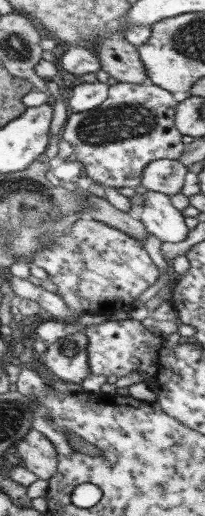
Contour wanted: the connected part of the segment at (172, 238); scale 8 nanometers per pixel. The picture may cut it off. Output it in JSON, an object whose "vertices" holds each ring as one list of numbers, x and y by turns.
{"vertices":[[163,192,144,193,140,222,163,242,182,242,188,238,188,226,181,210,172,204,172,198]]}

